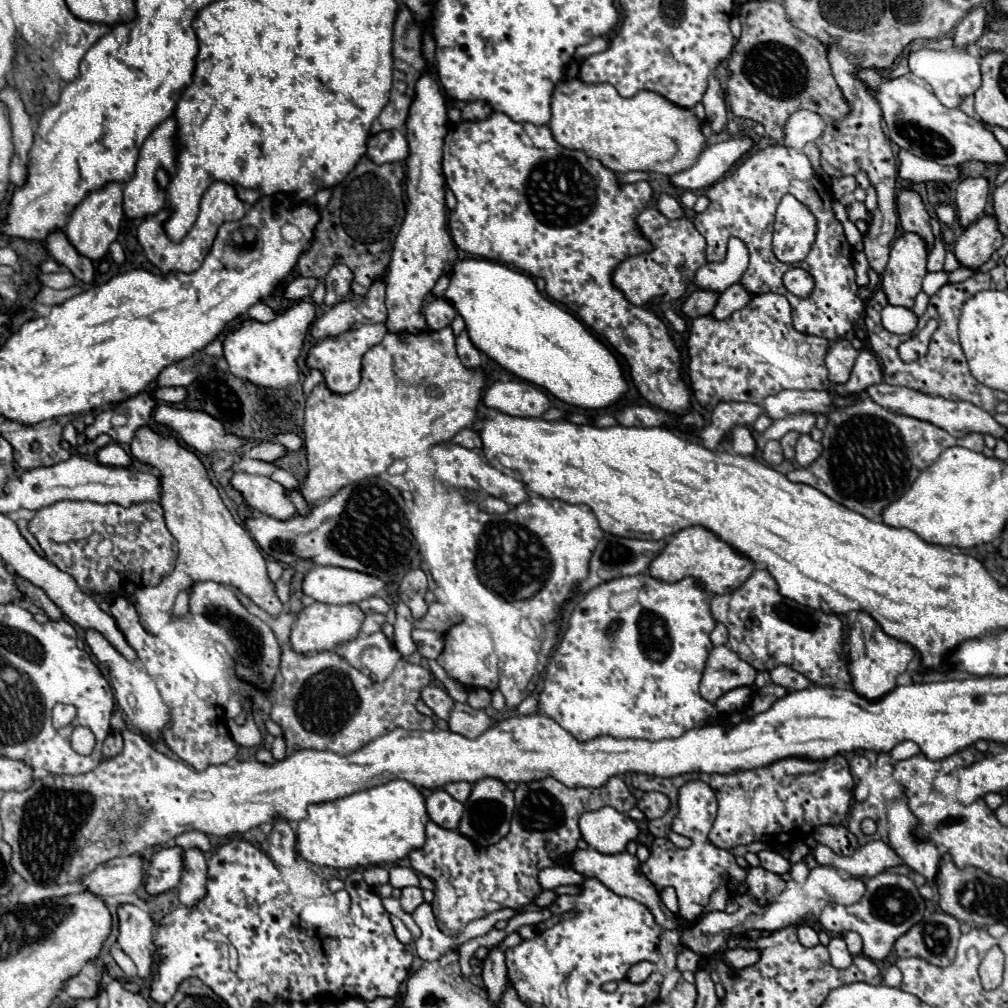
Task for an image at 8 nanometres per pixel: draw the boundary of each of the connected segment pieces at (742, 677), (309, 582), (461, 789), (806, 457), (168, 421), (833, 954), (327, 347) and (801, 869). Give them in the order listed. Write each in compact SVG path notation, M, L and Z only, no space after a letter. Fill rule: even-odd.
M720 645L710 651L710 657L704 667L704 675L700 681L702 697L710 703L714 703L724 693L738 689L738 687L750 687L756 679L756 669L742 661L738 653L734 653L730 647Z
M312 567L302 579L304 595L320 603L360 603L382 587L376 577L340 567Z
M462 781L462 783L448 783L446 787L444 787L444 791L448 791L456 801L466 801L468 799L468 795L470 795L470 791L472 791L472 785L470 783L466 783L466 781Z
M800 435L798 443L796 443L796 461L802 467L810 467L810 463L814 463L822 453L822 443L812 441L810 435Z
M162 403L154 411L154 419L162 425L168 425L190 449L196 449L200 453L236 453L244 443L234 435L226 435L222 423L212 419L204 411L176 409L172 405Z
M832 937L830 945L828 945L828 951L830 951L830 959L832 959L832 965L836 969L844 969L852 963L852 955L848 953L846 949L846 943L842 937Z
M376 323L376 325L360 325L356 329L340 333L338 337L326 337L314 347L310 347L306 355L306 367L318 369L324 375L324 385L330 391L336 391L336 395L346 395L348 391L354 391L360 383L360 367L362 367L364 353L372 349L376 343L380 343L386 333L388 333L386 325Z
M800 861L800 863L794 863L794 865L792 865L790 877L792 877L792 881L796 881L796 883L804 883L804 879L808 879L808 871L810 871L810 867L806 865L806 861Z

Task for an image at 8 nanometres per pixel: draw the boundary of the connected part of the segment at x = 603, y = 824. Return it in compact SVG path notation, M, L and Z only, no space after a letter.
M612 807L584 813L580 817L580 831L584 841L600 853L622 853L626 843L638 837L638 825L624 813Z

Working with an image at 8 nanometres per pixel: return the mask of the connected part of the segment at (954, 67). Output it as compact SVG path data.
M932 49L912 51L910 53L910 71L912 71L912 75L926 79L932 85L934 95L946 107L958 107L962 103L962 99L966 95L976 93L976 89L982 83L980 61L972 55L968 55L964 51L956 51L956 49L948 49L948 51L932 51Z

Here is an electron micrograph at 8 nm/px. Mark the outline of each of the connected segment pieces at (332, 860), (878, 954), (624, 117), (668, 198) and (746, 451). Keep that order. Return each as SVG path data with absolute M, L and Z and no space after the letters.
M396 779L334 801L310 805L308 817L298 823L298 853L308 863L336 869L390 863L424 845L426 821L428 813L418 787Z
M880 873L874 877L864 877L866 893L854 905L826 905L820 913L820 923L826 931L840 935L844 931L856 931L864 939L862 955L872 961L882 961L890 955L896 939L908 933L924 915L924 899L918 893L916 885L906 875Z
M562 79L554 88L550 106L554 139L566 149L584 151L614 173L654 171L670 177L694 165L704 147L694 111L672 105L652 91L624 99L610 83L588 85L580 79Z
M662 193L662 195L658 197L656 209L658 209L664 217L668 217L668 219L680 219L680 217L684 217L682 205L678 205L678 201L676 201L672 195L668 195L668 193Z
M734 427L732 429L732 447L738 455L754 455L756 441L748 427Z

